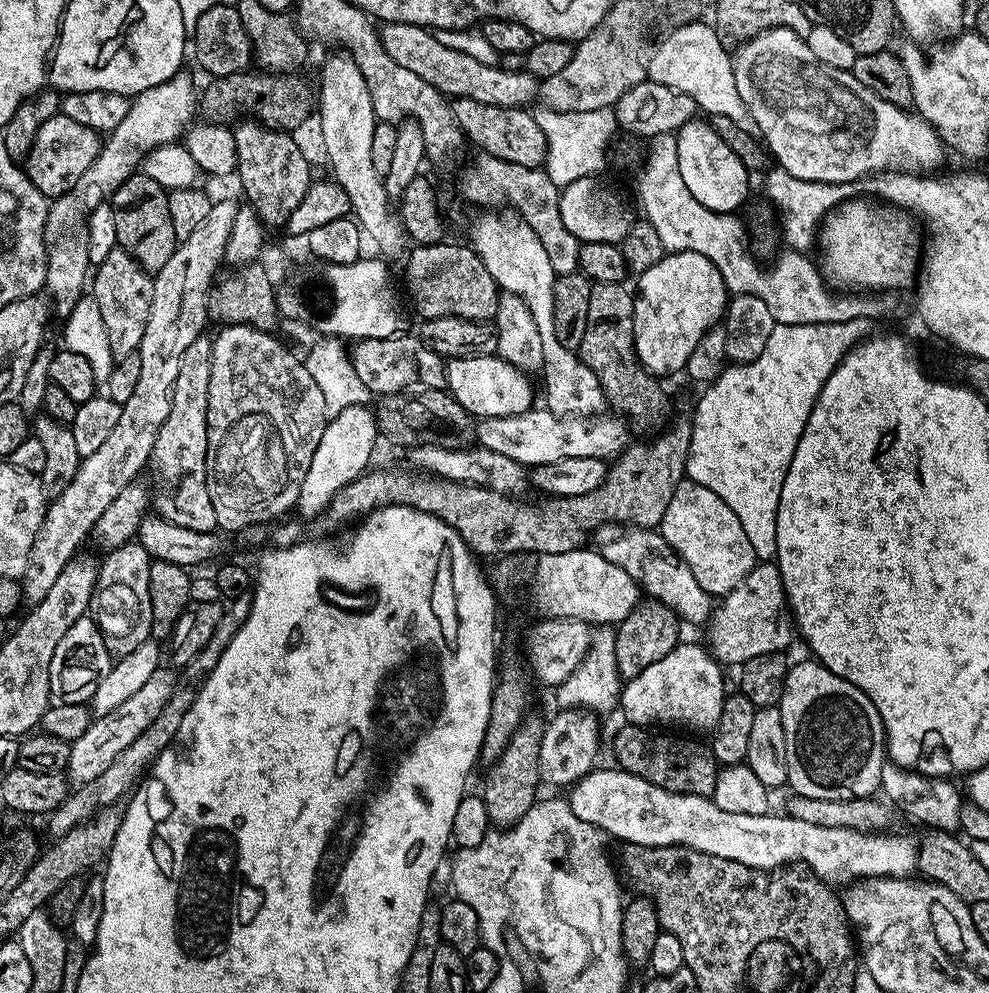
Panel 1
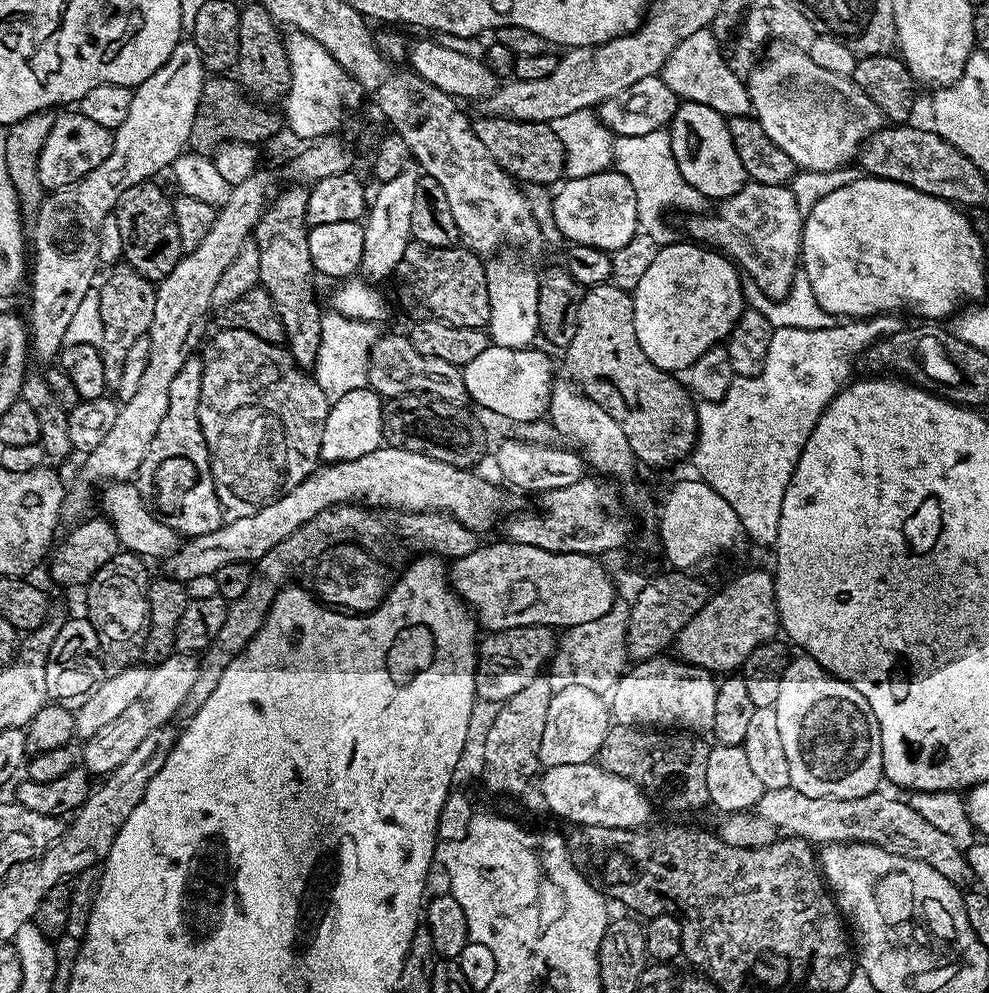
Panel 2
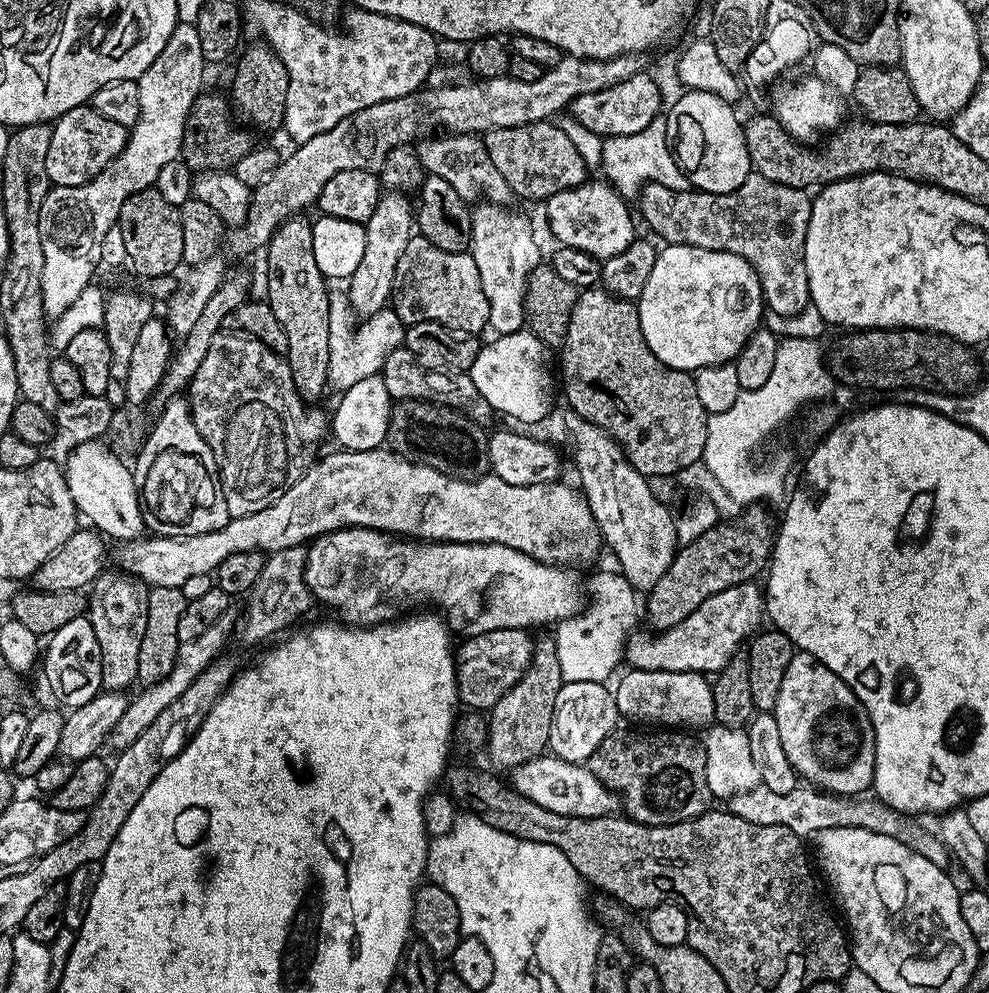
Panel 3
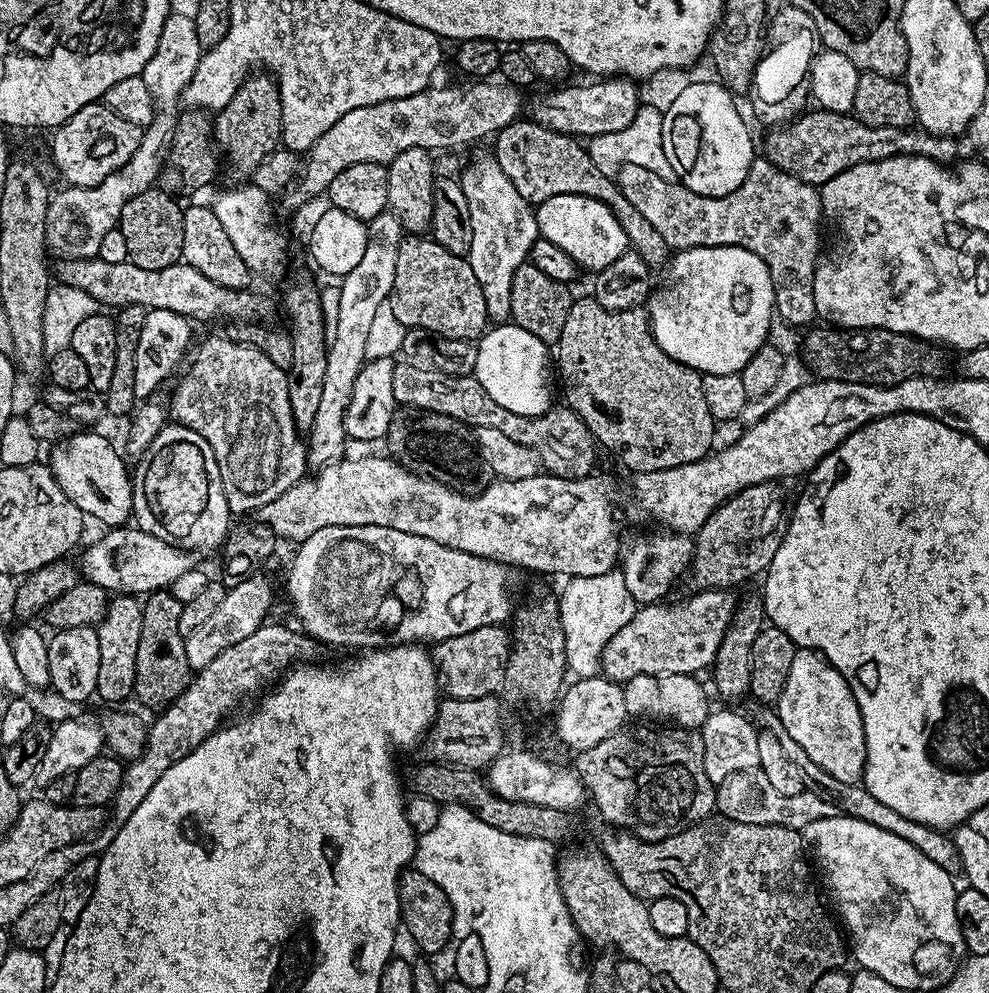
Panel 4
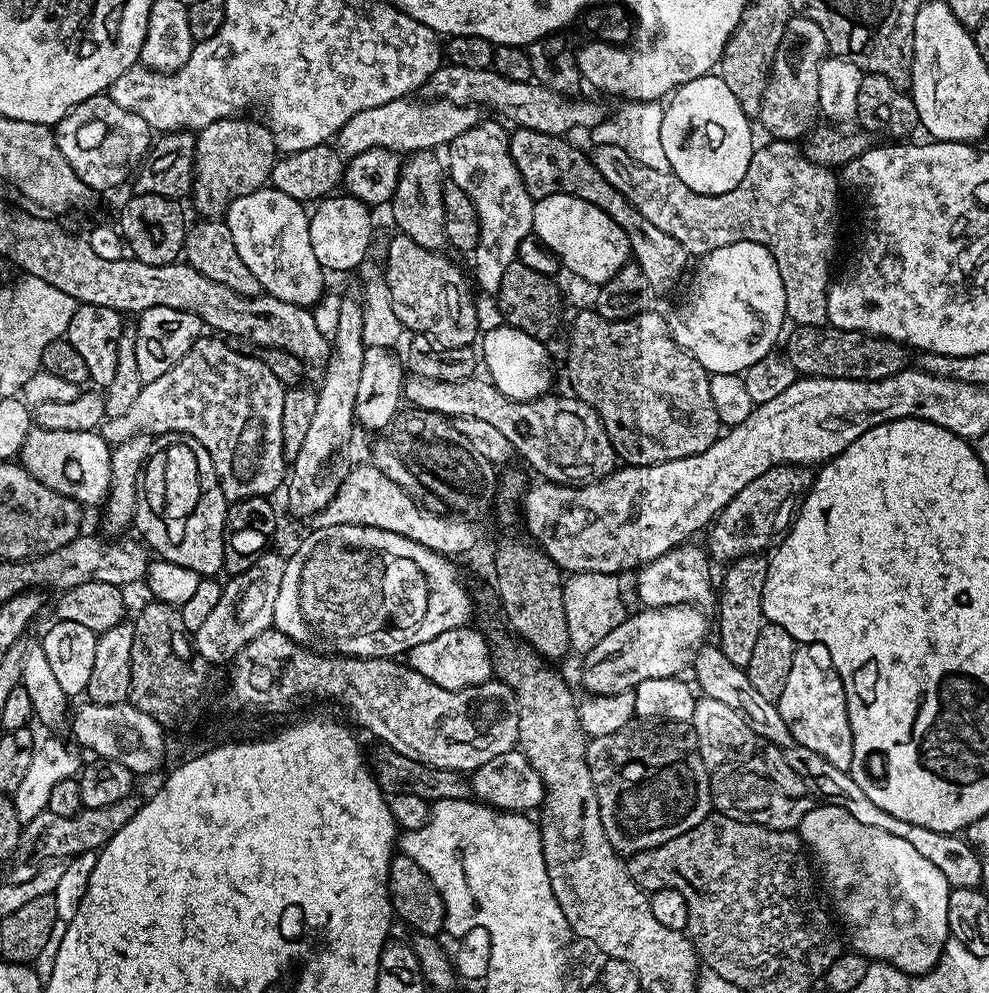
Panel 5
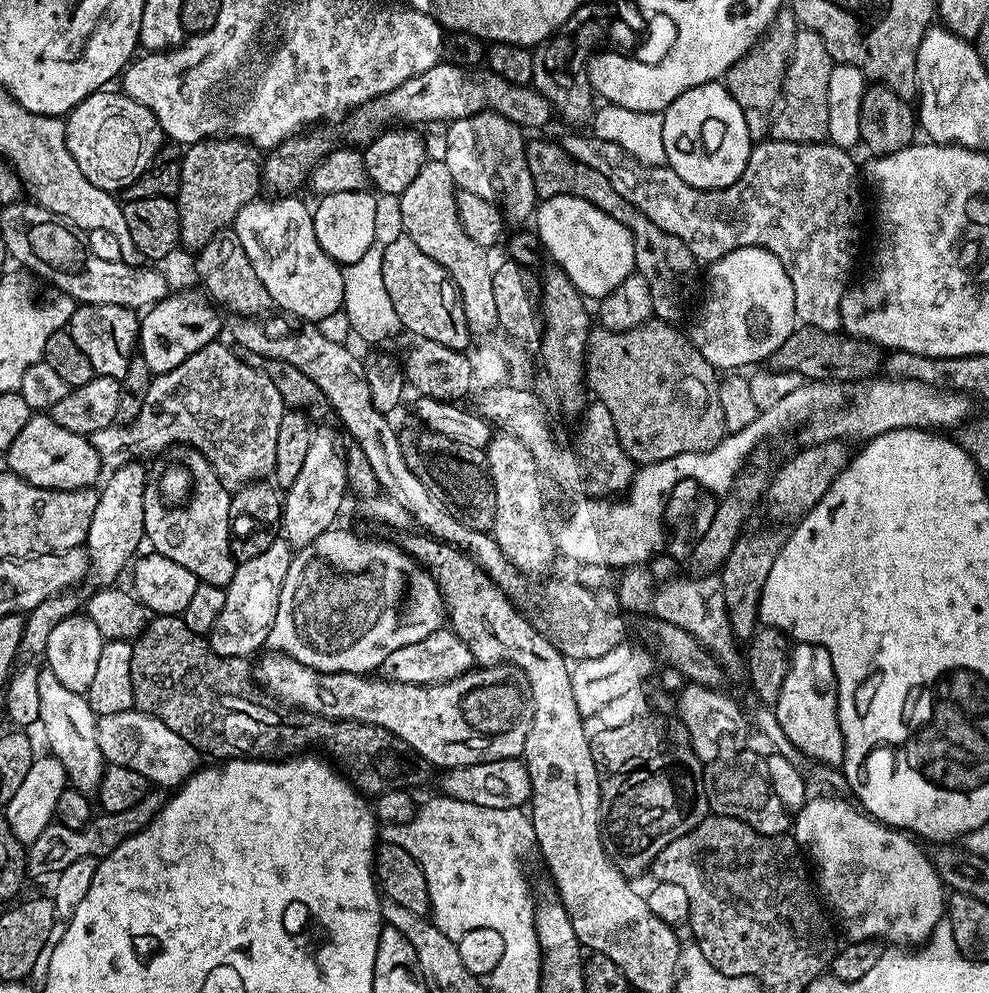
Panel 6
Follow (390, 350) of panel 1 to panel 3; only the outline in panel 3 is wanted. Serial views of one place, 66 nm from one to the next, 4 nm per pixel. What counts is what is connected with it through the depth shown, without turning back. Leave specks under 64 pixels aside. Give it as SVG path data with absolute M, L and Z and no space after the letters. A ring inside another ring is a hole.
M403 346L394 349L386 357L378 374L385 380L386 390L393 401L422 400L426 404L441 404L444 408L452 408L455 412L468 416L481 426L487 425L488 416L493 415L494 411L478 392L468 372L453 372L446 368L423 368L418 358L414 358L414 354L410 354L410 350Z

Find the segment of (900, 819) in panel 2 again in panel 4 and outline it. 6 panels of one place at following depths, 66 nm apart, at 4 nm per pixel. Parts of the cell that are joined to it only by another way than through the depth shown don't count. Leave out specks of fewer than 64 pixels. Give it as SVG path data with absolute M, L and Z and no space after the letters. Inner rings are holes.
M759 767L751 768L750 770L738 770L734 774L722 778L722 782L715 785L715 789L715 811L734 822L750 822L758 826L786 826L787 828L803 830L810 822L818 822L818 818L830 818L837 815L838 812L836 805L813 792L805 790L798 794L782 794L782 790L774 790L774 786L770 786L770 778L766 778L766 774L761 772Z

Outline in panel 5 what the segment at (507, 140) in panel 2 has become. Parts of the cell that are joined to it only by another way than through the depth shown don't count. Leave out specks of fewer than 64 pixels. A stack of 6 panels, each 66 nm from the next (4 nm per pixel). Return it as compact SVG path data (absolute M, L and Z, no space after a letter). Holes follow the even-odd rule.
M519 127L509 135L510 154L525 182L526 190L535 201L550 194L570 194L574 198L582 198L582 202L598 206L598 210L622 226L628 239L631 259L642 270L642 274L646 274L653 293L670 291L676 284L676 276L683 274L684 267L690 261L690 253L684 249L682 242L678 242L678 238L670 238L670 234L658 230L650 218L642 215L617 188L610 186L591 155L575 148L570 140L564 136L551 136Z

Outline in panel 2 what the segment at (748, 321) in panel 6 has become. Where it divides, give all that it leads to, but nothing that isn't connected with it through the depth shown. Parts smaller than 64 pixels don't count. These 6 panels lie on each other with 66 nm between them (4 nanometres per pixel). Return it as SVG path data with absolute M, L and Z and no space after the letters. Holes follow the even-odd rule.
M669 242L660 247L654 263L646 269L645 276L633 290L634 330L638 330L638 342L646 350L646 358L664 372L683 373L702 354L716 345L723 345L734 330L738 318L744 313L744 280L739 267L727 255L701 246L696 242L676 244Z

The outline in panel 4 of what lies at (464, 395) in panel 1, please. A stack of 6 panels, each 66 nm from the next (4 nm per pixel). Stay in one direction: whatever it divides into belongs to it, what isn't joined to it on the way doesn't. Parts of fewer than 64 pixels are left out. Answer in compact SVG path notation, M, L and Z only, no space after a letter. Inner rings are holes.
M502 322L489 327L477 341L474 377L494 402L524 417L541 416L553 407L548 372L552 354L549 345L516 324Z

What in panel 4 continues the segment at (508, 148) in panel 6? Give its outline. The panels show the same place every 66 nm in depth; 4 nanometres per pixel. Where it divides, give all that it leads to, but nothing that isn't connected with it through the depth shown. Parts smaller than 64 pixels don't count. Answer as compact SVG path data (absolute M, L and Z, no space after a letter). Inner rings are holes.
M495 155L476 157L458 179L470 213L471 246L466 259L482 289L483 298L486 299L489 319L504 322L511 317L510 289L513 285L514 272L518 270L518 266L527 261L534 242L540 238L535 209L522 194L518 193L518 188L503 173Z

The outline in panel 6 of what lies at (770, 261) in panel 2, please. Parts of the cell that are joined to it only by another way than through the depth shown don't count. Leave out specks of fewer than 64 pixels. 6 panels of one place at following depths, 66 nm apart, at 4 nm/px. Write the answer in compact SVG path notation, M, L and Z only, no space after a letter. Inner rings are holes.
M591 134L568 136L563 138L562 145L570 158L586 162L586 166L594 166L598 174L606 174L606 178L610 178L610 186L614 186L626 202L646 214L650 222L686 242L697 261L720 260L739 248L765 248L774 254L778 262L782 262L794 286L797 305L816 304L814 322L818 330L841 331L840 303L850 284L848 275L856 260L856 247L860 244L860 215L864 212L864 196L860 193L862 172L852 161L853 153L849 149L831 142L799 144L765 138L753 147L746 170L738 182L729 188L705 190L682 182L673 168L638 162L626 154L622 146L614 146L614 142L606 142Z

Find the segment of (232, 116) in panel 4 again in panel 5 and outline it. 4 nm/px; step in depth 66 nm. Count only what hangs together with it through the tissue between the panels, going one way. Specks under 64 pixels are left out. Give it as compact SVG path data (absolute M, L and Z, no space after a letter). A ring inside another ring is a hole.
M233 118L210 122L210 126L199 129L196 138L196 180L192 183L190 203L204 218L220 218L234 202L254 190L265 187L278 159L274 134L267 123L248 118Z

